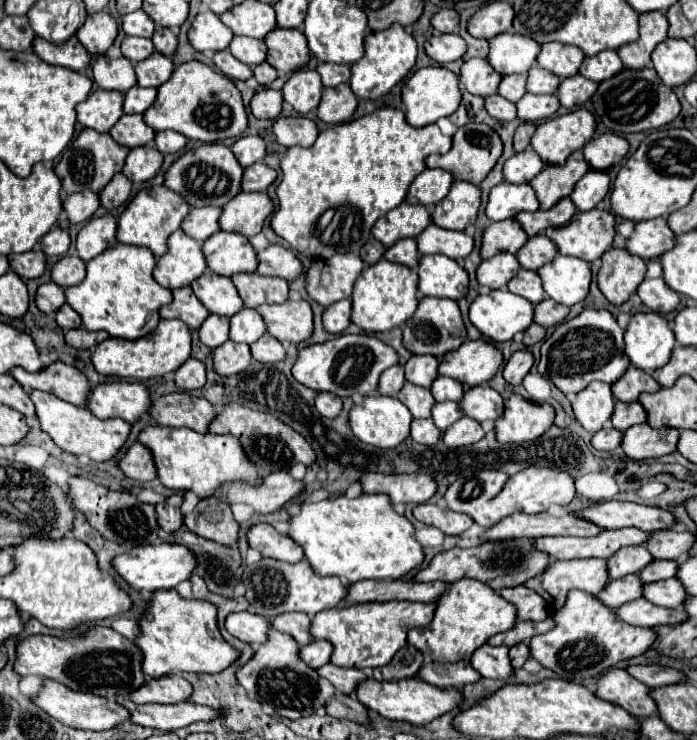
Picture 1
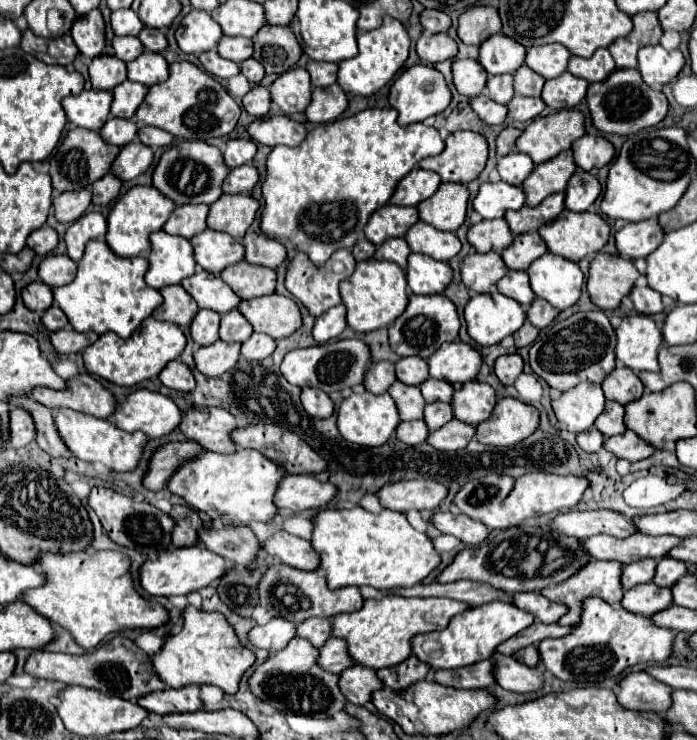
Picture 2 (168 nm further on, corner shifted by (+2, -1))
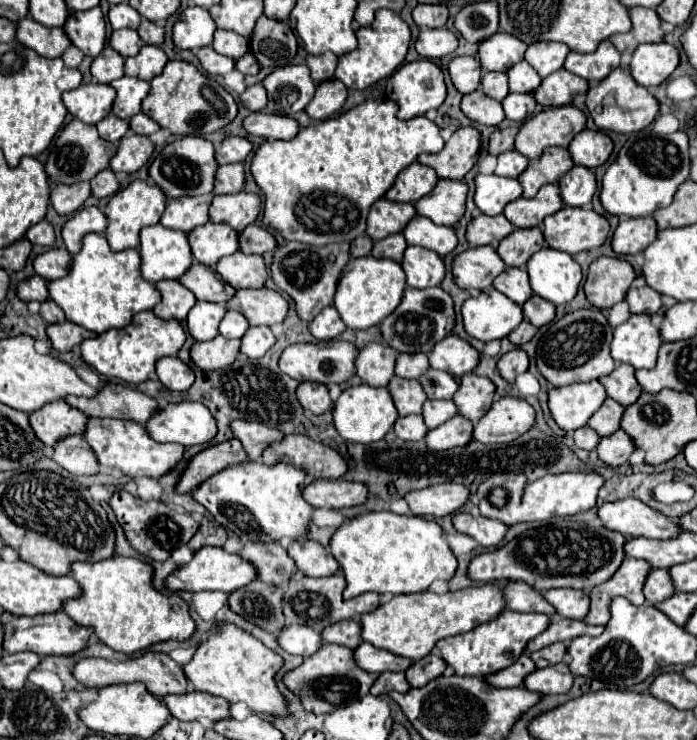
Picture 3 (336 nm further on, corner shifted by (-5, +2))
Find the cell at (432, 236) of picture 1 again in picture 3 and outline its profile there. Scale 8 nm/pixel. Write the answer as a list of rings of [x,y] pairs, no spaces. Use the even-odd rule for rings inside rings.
[[[414,216],[402,234],[408,244],[434,250],[440,256],[450,254],[458,244],[456,234],[450,226],[436,226],[432,220],[422,218],[422,216]]]

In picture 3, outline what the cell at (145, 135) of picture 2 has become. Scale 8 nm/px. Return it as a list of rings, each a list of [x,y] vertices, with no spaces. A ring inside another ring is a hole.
[[[144,112],[134,114],[134,116],[130,118],[128,126],[130,126],[130,130],[132,130],[134,134],[144,134],[144,136],[150,136],[152,132],[160,130],[160,126],[158,126],[152,118],[148,118]]]

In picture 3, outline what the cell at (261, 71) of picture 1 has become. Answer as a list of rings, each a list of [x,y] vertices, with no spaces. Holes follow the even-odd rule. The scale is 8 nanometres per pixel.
[[[248,52],[248,54],[244,54],[242,58],[238,58],[236,70],[240,70],[242,74],[258,74],[260,66],[258,66],[258,62],[254,60],[254,56],[250,56],[250,52]]]

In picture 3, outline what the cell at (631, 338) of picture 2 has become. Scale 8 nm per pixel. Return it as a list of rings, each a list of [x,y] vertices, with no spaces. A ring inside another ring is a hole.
[[[634,314],[624,324],[614,328],[610,356],[616,362],[626,362],[638,368],[654,368],[658,348],[662,344],[658,328],[650,324],[648,314]]]

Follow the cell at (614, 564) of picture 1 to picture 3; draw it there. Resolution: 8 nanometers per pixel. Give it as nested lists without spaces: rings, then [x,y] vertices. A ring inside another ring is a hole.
[[[654,568],[654,572],[650,572],[650,578],[646,580],[646,588],[644,588],[646,600],[650,604],[660,604],[660,602],[668,600],[674,592],[676,590],[674,590],[674,584],[672,584],[668,570]]]

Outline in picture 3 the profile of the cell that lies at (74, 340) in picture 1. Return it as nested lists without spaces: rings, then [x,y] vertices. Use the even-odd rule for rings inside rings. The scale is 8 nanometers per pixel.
[[[58,322],[58,324],[48,324],[46,334],[54,346],[56,352],[70,352],[74,346],[78,346],[84,336],[82,336],[82,328],[74,322]]]

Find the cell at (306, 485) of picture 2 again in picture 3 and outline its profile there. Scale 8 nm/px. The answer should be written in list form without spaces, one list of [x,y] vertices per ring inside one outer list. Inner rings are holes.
[[[316,480],[304,488],[304,498],[316,508],[348,508],[360,506],[368,498],[368,486],[362,482]]]

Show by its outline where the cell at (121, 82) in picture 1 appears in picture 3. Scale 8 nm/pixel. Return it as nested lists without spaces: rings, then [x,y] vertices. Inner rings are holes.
[[[106,46],[92,62],[92,68],[90,68],[92,76],[96,82],[102,82],[102,84],[110,84],[112,80],[118,80],[124,76],[124,58],[114,52],[110,46]]]

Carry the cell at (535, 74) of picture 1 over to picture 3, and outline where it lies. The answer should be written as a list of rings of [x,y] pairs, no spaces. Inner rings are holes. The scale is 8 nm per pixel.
[[[526,60],[508,68],[506,76],[508,76],[510,92],[526,92],[526,94],[534,92],[542,80],[538,76],[538,72],[534,72],[534,68],[530,68],[530,64],[526,64]]]

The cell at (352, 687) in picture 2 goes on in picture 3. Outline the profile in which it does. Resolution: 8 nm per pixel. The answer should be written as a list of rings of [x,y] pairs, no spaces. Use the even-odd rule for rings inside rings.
[[[384,672],[384,674],[380,674],[380,678],[370,688],[370,692],[374,696],[384,696],[392,690],[396,690],[396,692],[408,692],[410,690],[410,684],[402,672]]]

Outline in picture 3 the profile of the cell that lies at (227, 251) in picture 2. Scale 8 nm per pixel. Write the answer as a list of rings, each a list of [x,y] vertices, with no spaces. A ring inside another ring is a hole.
[[[206,222],[204,226],[188,232],[188,242],[192,248],[192,256],[200,264],[210,268],[214,268],[222,256],[238,250],[238,234],[230,226],[214,222]]]

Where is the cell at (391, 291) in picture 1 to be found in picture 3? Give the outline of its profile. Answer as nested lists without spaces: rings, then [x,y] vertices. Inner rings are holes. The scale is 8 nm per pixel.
[[[374,256],[352,258],[338,280],[334,308],[338,310],[342,322],[348,328],[366,330],[370,326],[380,324],[380,320],[384,320],[400,304],[404,288],[406,288],[406,274],[402,272],[398,262]]]

